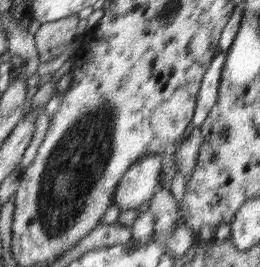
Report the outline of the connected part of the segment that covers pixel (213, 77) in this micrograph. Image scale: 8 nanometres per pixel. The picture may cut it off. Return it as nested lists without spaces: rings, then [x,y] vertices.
[[[219,51],[213,58],[207,72],[201,79],[199,92],[197,93],[196,107],[191,122],[191,128],[201,127],[207,115],[218,97],[218,88],[220,85],[221,75],[223,68],[225,68],[225,62],[227,53]]]

